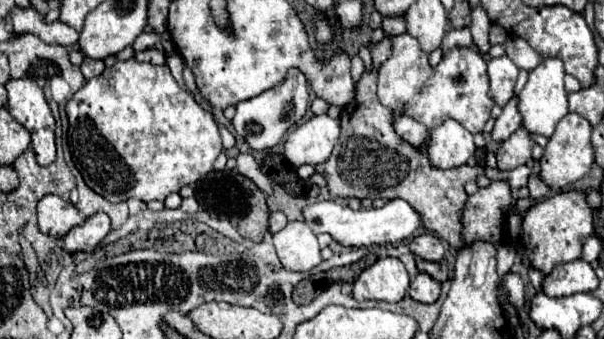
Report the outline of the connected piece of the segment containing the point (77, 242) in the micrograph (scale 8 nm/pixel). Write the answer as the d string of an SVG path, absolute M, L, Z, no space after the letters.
M95 213L91 217L87 217L83 225L73 227L63 237L63 249L69 253L75 253L75 251L91 253L109 231L111 231L109 215L107 213Z

